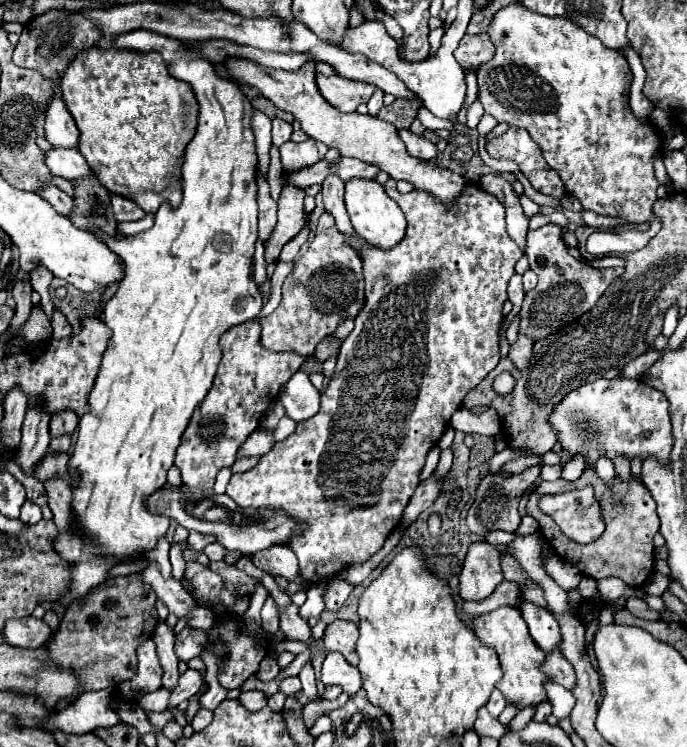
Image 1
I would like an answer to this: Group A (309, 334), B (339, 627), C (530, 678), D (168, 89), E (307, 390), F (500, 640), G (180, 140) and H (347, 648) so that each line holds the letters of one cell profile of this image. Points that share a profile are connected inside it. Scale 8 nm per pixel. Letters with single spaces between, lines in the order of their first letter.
A
B H
C F
D G
E

